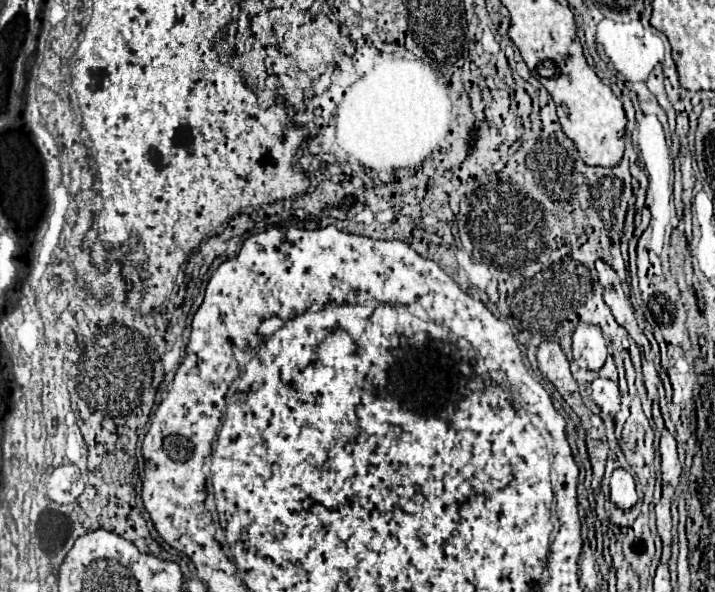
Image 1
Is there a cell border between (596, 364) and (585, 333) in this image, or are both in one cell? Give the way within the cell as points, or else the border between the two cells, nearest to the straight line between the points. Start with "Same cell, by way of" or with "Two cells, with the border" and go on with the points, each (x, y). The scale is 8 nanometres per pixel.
Same cell, by way of (596, 352)

